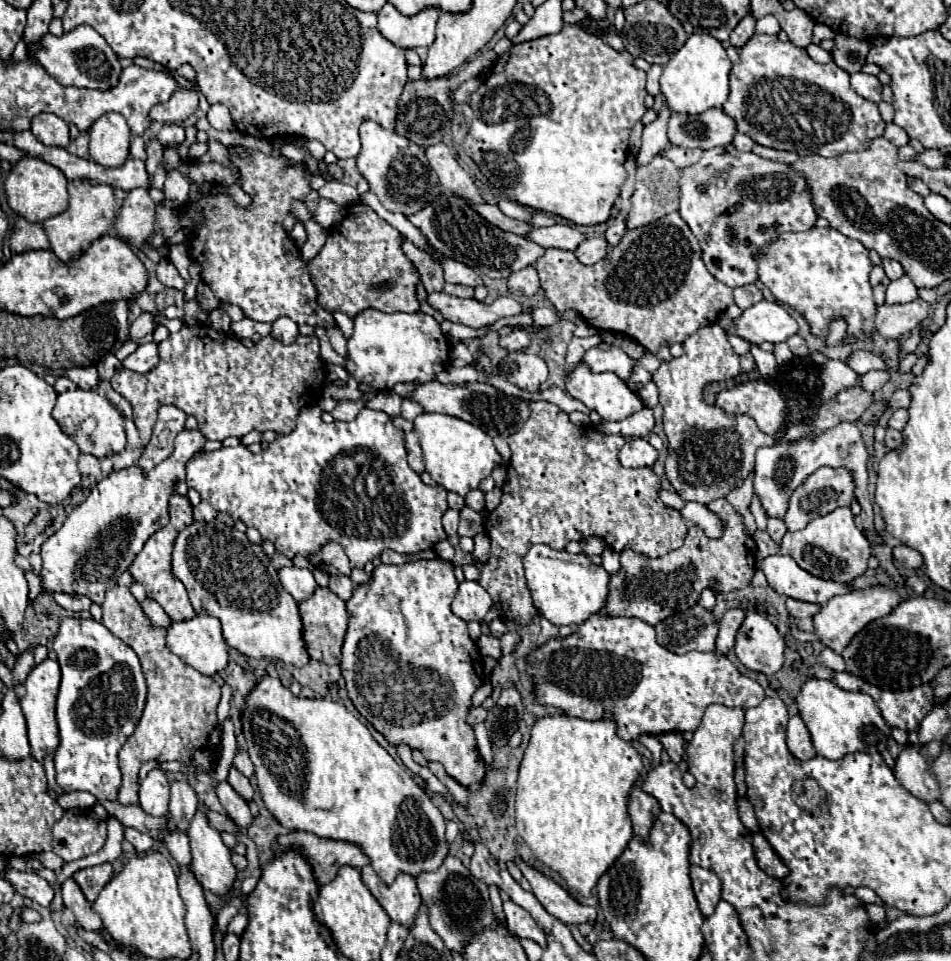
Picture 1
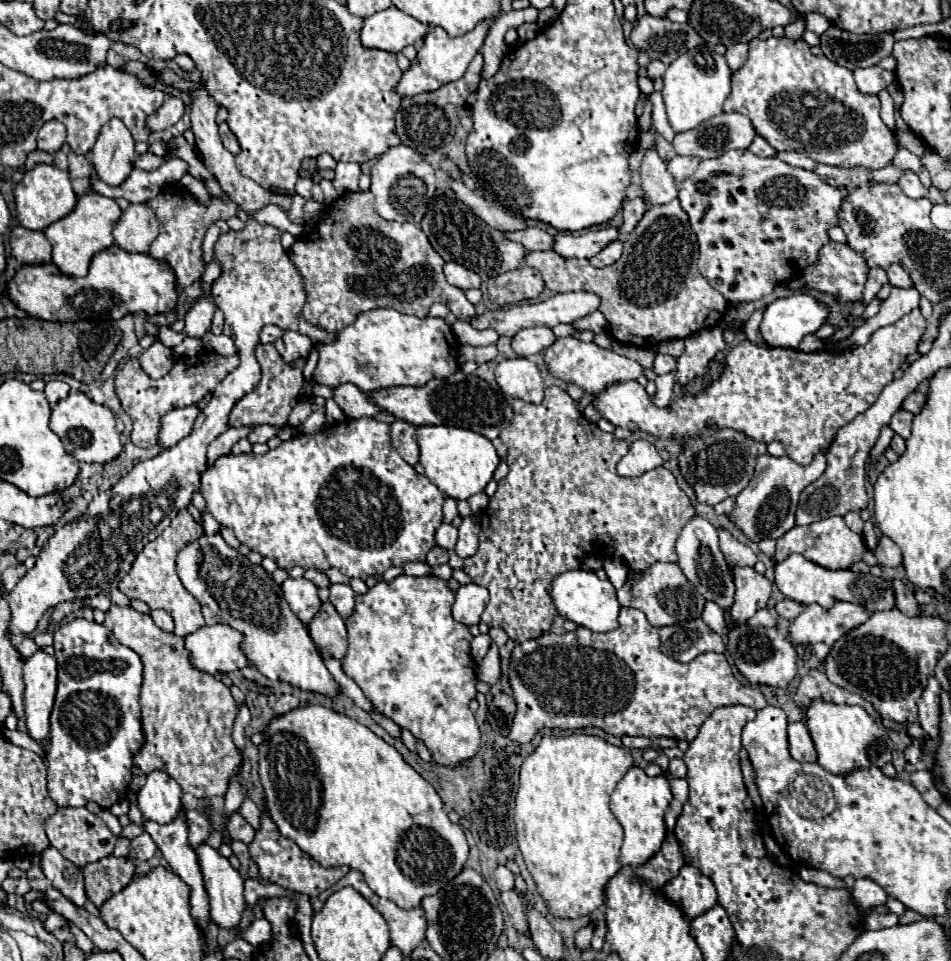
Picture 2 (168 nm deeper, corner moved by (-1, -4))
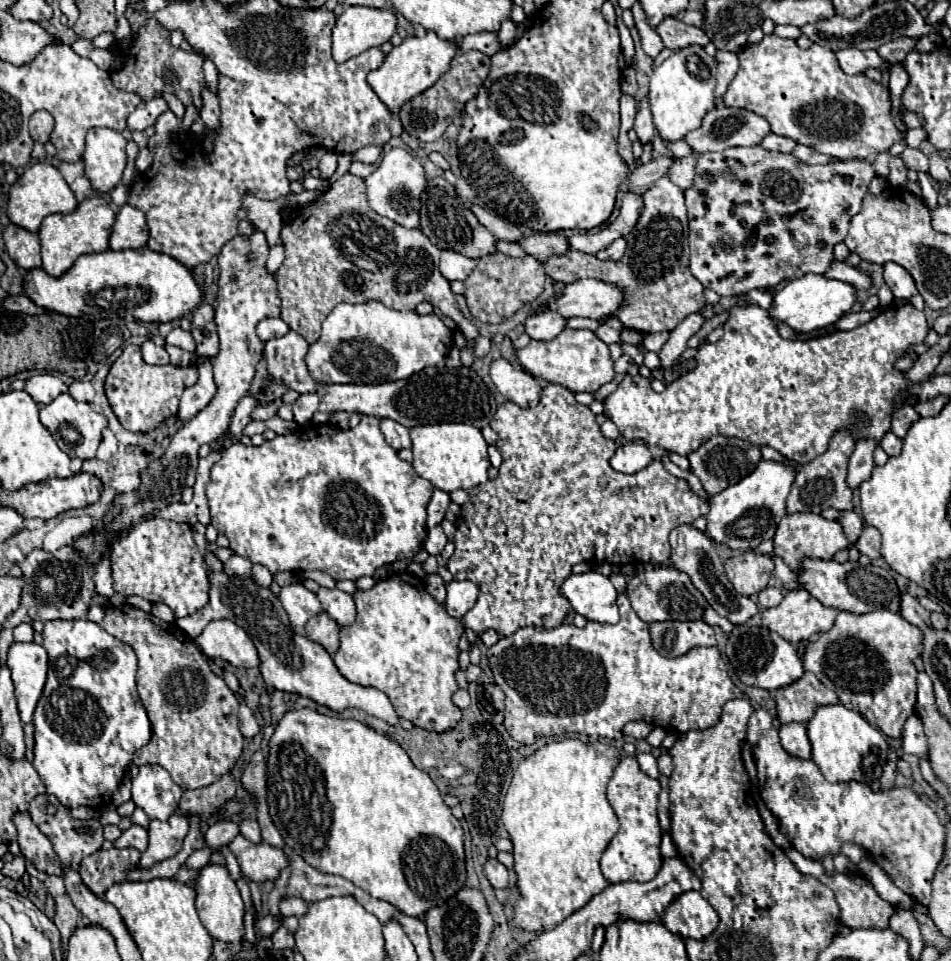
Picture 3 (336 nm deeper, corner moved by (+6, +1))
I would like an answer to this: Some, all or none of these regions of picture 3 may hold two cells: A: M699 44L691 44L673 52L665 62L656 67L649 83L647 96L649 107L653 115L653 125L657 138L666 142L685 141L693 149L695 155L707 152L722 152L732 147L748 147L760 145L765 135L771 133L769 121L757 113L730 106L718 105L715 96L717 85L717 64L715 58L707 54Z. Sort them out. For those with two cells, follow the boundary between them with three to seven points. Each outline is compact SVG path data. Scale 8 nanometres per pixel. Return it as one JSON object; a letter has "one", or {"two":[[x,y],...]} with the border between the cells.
{"A":{"two":[[718,105],[713,107],[703,117],[700,124],[690,130],[682,139]]}}

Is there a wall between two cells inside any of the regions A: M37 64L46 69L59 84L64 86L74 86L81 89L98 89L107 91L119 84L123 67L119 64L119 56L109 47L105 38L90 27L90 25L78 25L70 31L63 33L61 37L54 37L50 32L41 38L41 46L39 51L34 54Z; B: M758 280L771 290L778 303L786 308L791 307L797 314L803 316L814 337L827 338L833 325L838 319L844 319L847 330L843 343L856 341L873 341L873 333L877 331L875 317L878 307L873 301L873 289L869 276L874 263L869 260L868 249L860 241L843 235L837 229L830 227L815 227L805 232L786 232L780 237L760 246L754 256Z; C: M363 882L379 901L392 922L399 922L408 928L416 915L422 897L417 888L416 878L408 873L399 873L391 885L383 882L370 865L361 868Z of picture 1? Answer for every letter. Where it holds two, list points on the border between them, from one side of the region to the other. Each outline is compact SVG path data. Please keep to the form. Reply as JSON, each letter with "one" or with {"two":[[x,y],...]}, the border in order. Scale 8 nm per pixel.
{"A":"one","B":"one","C":"one"}

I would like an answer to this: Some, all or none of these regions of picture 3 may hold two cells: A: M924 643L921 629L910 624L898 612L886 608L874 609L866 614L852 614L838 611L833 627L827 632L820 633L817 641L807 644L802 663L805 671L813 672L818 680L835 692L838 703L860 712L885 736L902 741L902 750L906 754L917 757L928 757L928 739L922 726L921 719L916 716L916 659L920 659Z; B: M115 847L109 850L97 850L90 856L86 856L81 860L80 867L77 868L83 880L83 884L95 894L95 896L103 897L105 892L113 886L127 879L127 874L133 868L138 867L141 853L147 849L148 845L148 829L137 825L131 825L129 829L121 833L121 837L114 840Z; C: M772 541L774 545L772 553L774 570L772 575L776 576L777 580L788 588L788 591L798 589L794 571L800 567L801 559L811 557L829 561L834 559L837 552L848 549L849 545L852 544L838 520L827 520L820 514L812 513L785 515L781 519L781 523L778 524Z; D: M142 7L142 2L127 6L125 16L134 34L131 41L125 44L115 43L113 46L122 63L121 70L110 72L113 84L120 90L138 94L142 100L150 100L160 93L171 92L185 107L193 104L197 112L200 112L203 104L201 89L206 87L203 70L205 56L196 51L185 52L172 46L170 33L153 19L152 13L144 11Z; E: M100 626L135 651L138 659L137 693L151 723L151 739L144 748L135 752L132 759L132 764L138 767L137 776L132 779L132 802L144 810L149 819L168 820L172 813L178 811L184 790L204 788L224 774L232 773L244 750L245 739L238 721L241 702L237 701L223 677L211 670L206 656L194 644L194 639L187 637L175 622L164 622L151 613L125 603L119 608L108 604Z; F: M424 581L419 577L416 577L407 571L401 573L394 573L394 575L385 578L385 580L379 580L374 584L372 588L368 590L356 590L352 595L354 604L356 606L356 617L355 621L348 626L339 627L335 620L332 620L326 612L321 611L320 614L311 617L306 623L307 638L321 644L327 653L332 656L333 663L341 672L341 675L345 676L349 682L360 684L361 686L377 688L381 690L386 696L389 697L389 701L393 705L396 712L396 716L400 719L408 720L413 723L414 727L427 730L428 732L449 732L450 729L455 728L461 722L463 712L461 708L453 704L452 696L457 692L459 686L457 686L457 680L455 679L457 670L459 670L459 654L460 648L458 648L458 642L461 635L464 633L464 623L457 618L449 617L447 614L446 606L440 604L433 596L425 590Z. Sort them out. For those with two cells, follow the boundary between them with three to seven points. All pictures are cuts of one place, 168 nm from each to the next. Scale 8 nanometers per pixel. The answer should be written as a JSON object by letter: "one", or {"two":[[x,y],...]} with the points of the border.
{"A":{"two":[[914,714],[904,722],[900,738]]},"B":{"two":[[114,847],[134,847],[141,852]]},"C":{"two":[[772,555],[777,555],[786,565],[794,570]]},"D":"one","E":{"two":[[138,767],[145,763],[160,765],[183,790]]},"F":{"two":[[340,627],[338,631],[339,645],[332,657]]}}

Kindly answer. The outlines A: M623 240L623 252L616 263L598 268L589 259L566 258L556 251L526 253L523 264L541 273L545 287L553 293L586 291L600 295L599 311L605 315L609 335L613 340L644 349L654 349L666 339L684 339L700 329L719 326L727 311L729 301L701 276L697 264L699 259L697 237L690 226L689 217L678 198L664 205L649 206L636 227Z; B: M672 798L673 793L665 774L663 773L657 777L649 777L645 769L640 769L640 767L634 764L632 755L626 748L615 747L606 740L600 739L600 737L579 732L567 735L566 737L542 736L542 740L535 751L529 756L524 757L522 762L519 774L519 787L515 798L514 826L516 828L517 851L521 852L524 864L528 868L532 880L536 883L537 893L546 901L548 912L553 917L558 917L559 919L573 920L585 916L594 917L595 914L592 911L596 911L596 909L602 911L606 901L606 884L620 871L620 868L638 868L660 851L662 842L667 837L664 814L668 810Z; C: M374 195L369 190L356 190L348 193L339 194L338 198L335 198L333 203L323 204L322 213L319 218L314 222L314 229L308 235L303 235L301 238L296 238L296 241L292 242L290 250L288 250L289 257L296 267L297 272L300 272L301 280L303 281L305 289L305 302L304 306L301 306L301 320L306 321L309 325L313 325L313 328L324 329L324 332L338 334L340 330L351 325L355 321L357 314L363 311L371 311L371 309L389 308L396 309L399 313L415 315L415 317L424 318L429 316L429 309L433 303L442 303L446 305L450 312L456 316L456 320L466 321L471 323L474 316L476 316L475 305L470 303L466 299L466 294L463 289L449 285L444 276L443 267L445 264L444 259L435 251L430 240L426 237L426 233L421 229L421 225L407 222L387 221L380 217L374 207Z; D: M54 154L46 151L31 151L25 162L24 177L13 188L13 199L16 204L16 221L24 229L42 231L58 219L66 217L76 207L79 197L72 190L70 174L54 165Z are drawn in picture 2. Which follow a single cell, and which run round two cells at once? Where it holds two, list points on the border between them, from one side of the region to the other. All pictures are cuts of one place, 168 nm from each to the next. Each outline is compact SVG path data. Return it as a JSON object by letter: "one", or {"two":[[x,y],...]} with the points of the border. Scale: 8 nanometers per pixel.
{"A":"one","B":{"two":[[634,765],[621,777],[609,797],[609,808],[623,830],[617,858],[621,866]]},"C":"one","D":{"two":[[53,164],[40,163],[24,170]]}}

